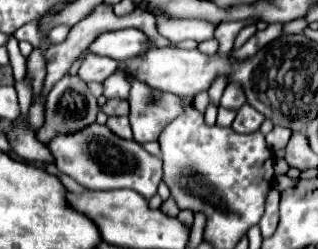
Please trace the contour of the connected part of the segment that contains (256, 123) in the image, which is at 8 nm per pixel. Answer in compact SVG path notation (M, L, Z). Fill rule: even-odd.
M243 105L239 111L237 111L237 117L235 117L235 121L233 121L233 129L237 131L237 133L253 133L253 131L259 131L259 127L261 127L261 123L265 121L265 117L259 113L259 111L255 111L253 107L249 107L249 105Z

